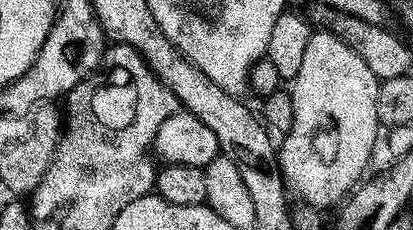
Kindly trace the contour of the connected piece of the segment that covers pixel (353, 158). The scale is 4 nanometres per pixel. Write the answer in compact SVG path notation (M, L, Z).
M318 29L311 36L311 40L307 40L307 49L303 55L303 65L299 67L299 72L291 80L291 93L295 104L295 120L291 124L288 134L280 139L277 152L277 165L281 168L281 176L285 179L286 187L292 193L294 190L299 197L306 198L309 201L306 203L313 208L326 208L325 206L333 205L336 207L362 181L363 175L366 173L366 171L364 172L365 165L368 164L369 157L373 154L373 145L377 142L377 130L379 131L379 123L377 121L377 87L379 80L375 76L375 72L371 72L371 68L367 68L367 64L363 64L363 56L356 54L340 33L330 30Z

